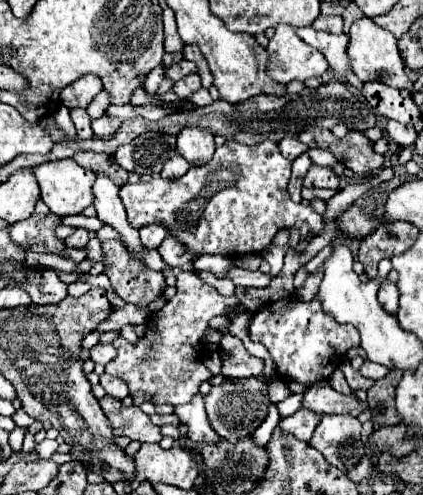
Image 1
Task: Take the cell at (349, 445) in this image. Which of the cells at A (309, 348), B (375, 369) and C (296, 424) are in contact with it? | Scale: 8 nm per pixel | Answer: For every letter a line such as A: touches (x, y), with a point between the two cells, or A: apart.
A: apart
B: apart
C: touches (314, 429)

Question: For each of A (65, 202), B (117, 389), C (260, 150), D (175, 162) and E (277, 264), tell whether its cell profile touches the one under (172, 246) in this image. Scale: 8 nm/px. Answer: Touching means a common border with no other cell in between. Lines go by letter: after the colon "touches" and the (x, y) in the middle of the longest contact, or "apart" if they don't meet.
A: apart
B: apart
C: touches (185, 244)
D: apart
E: apart

